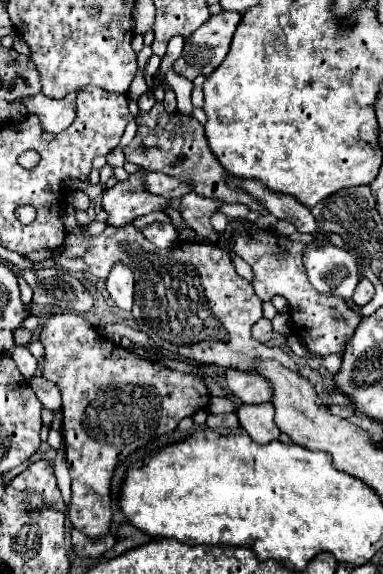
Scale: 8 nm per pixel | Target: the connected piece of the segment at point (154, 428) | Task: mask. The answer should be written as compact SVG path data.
M60 313L44 321L40 341L44 343L44 367L42 373L46 379L56 383L62 393L62 435L66 439L66 461L72 477L72 499L70 499L70 523L74 529L82 531L88 537L100 537L108 533L110 527L110 479L118 461L126 459L132 451L144 445L150 439L156 439L172 429L178 423L194 415L200 409L206 409L210 403L210 393L196 375L176 373L160 367L130 349L124 349L98 331L82 315Z

